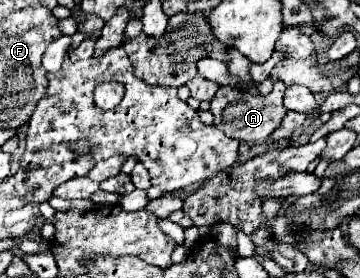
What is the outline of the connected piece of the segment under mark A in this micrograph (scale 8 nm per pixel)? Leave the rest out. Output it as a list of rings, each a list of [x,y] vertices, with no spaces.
[[[274,81],[272,93],[266,97],[258,97],[258,95],[240,93],[234,87],[220,87],[216,91],[214,99],[210,101],[210,113],[214,115],[214,125],[222,133],[230,135],[232,139],[238,139],[240,143],[248,143],[248,145],[266,143],[268,135],[278,127],[278,123],[286,115],[286,107],[282,105],[284,89],[286,89],[286,85],[282,81]]]

